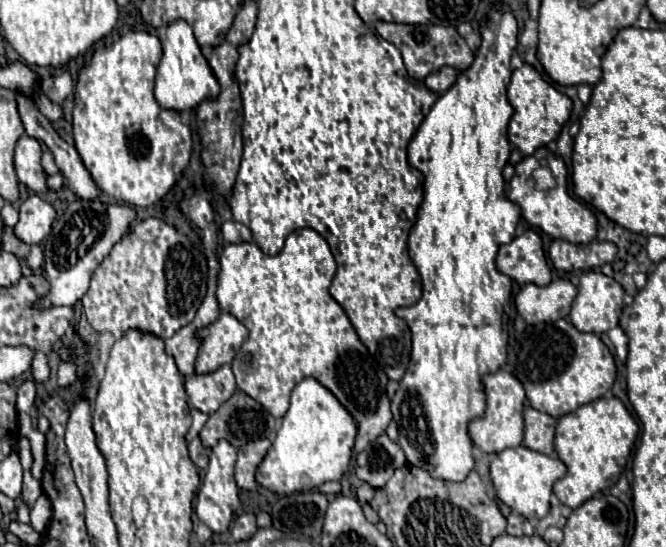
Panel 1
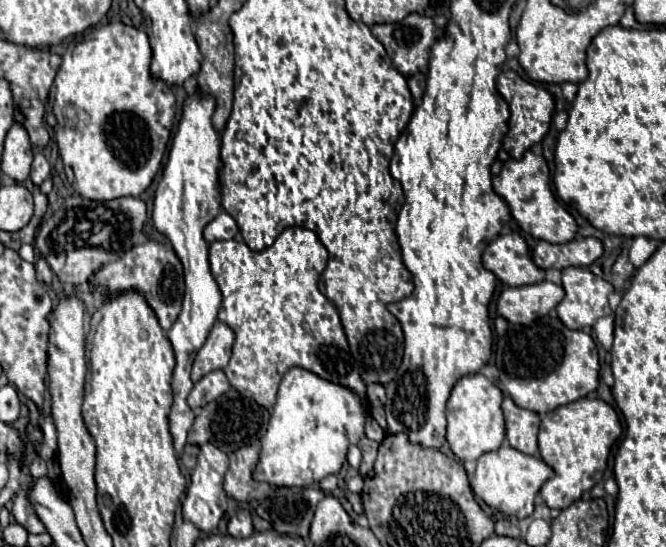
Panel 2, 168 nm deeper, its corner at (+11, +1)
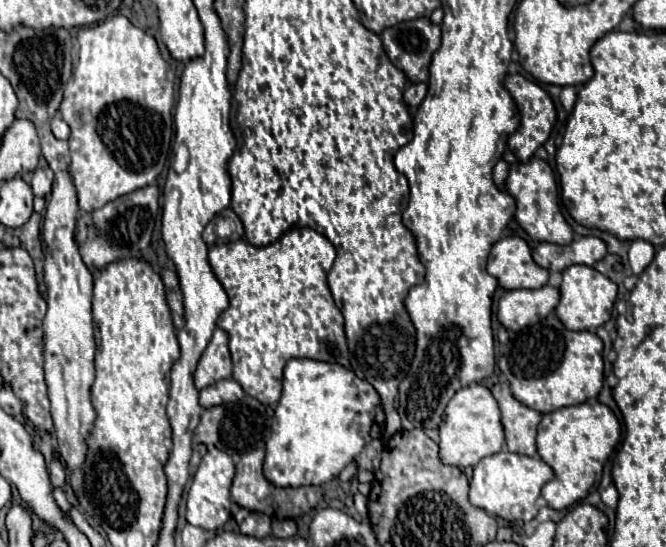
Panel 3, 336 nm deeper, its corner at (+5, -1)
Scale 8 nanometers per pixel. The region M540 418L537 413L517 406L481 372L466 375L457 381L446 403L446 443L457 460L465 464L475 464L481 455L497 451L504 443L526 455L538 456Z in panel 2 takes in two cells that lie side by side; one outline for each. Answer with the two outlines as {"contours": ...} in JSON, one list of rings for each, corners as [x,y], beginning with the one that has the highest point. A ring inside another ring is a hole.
{"contours":[[[[481,372],[457,381],[446,403],[446,443],[457,460],[475,464],[481,455],[497,451],[505,443],[505,418],[501,410],[503,397],[502,388]]],[[[504,394],[501,410],[505,418],[505,443],[526,455],[538,456],[538,431],[540,416],[523,409]]]]}

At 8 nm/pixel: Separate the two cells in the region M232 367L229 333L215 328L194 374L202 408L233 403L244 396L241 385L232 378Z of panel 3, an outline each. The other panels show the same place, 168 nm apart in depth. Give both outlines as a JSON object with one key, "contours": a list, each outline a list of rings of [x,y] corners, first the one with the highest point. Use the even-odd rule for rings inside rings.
{"contours":[[[[215,328],[194,374],[196,389],[202,390],[221,379],[232,378],[232,356],[229,350],[229,333]]],[[[233,378],[221,379],[199,392],[199,404],[202,408],[211,408],[219,404],[229,404],[241,400],[244,396],[241,385]]]]}

